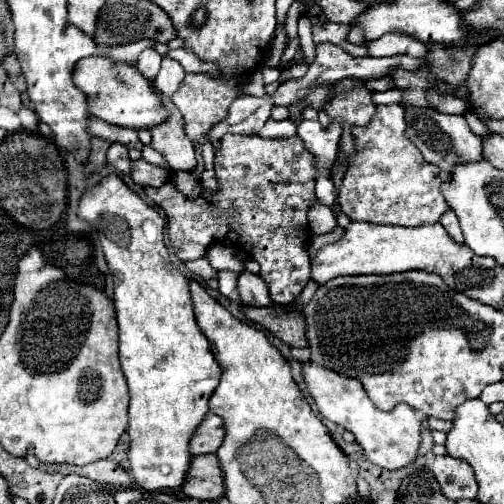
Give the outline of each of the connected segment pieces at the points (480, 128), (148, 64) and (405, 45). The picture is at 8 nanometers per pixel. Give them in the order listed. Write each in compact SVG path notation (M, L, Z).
M468 111L468 113L464 113L464 117L466 117L470 129L472 129L476 135L480 135L480 137L488 137L488 135L492 135L492 131L490 131L484 123L478 123L478 119L474 119L474 113Z
M148 47L148 49L144 49L144 51L138 55L136 67L138 67L138 71L140 71L142 75L146 75L148 79L154 79L156 73L158 73L158 69L160 69L160 61L162 61L162 57L160 57L152 47Z
M386 33L376 41L366 43L372 57L392 57L392 55L410 55L410 57L424 57L428 53L426 43L412 39L410 35L402 33Z

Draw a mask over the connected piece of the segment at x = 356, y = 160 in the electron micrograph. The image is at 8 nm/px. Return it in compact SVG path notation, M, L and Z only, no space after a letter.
M376 105L376 113L364 127L352 127L356 153L348 161L346 175L338 191L340 209L352 221L376 225L420 227L440 221L450 209L442 197L440 185L450 181L440 167L426 163L416 145L406 139L406 121L402 105Z

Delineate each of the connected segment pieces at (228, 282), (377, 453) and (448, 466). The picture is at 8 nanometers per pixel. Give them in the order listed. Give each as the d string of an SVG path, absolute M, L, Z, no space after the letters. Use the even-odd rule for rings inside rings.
M218 271L218 281L220 281L220 287L218 287L218 291L224 295L224 297L228 297L228 299L232 299L232 301L241 303L238 292L236 290L236 273L233 271Z
M312 363L304 367L304 381L308 385L310 395L316 401L320 415L336 425L342 425L346 431L352 431L356 437L356 443L364 449L366 457L374 465L388 471L398 471L416 459L418 447L420 447L422 421L416 417L410 405L400 403L390 413L380 411L378 407L374 407L366 391L362 391L362 385L358 383L358 379L342 377L334 371L314 367Z
M450 455L434 457L432 473L438 479L442 493L454 501L476 499L476 479L470 463L466 459L454 459Z

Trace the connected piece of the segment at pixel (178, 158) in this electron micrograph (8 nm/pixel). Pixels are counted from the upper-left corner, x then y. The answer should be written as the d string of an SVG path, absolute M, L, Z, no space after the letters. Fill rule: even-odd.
M164 97L162 101L166 103L166 109L172 115L166 123L162 123L162 127L150 129L152 149L156 149L164 157L172 171L194 171L198 161L194 155L194 147L184 133L182 113L174 107L172 101L168 101L168 97Z

